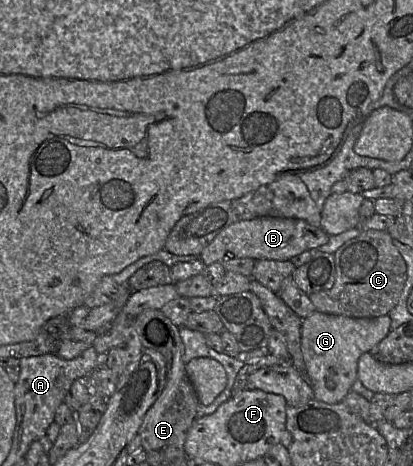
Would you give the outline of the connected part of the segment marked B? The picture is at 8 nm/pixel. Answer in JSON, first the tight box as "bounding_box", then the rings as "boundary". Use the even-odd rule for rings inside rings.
{"bounding_box":[198,216,329,266],"boundary":[[[261,216],[232,223],[222,229],[202,250],[198,258],[205,266],[225,258],[252,258],[254,260],[290,260],[292,257],[324,245],[329,239],[320,227],[298,218]]]}

